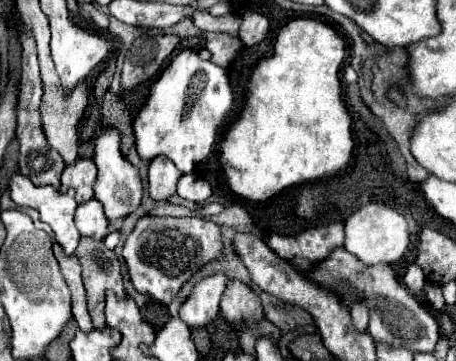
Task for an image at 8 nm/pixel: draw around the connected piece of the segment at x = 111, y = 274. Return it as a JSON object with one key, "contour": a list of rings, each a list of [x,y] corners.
{"contour":[[[82,238],[74,256],[82,264],[82,280],[88,294],[88,312],[92,316],[92,324],[98,330],[106,328],[102,302],[106,290],[112,290],[118,298],[126,298],[124,280],[120,272],[120,260],[114,250],[108,250],[104,242],[94,242],[90,238]]]}

